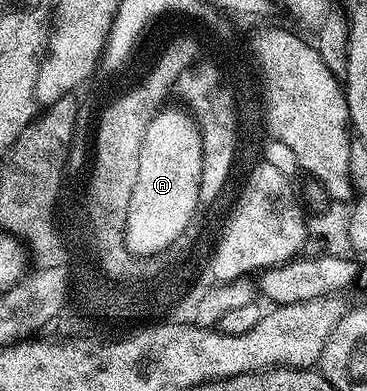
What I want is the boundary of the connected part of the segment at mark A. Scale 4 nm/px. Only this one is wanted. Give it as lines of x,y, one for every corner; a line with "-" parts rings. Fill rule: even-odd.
162,110
150,121
148,132
142,137
138,175
122,215
129,226
129,247
134,251
155,251
168,243
184,227
193,199
199,196
202,145
194,119
183,114

